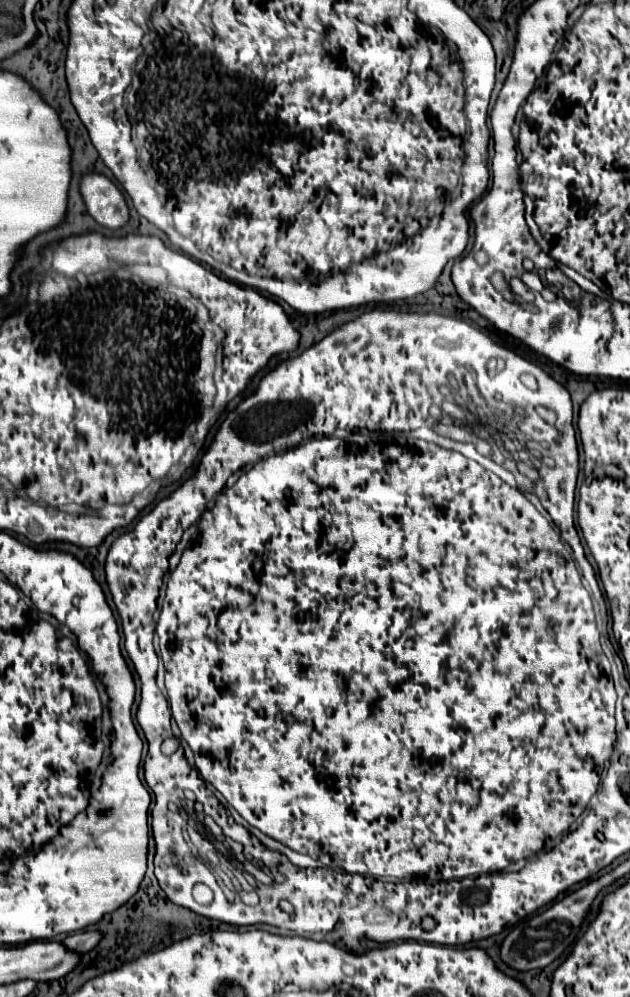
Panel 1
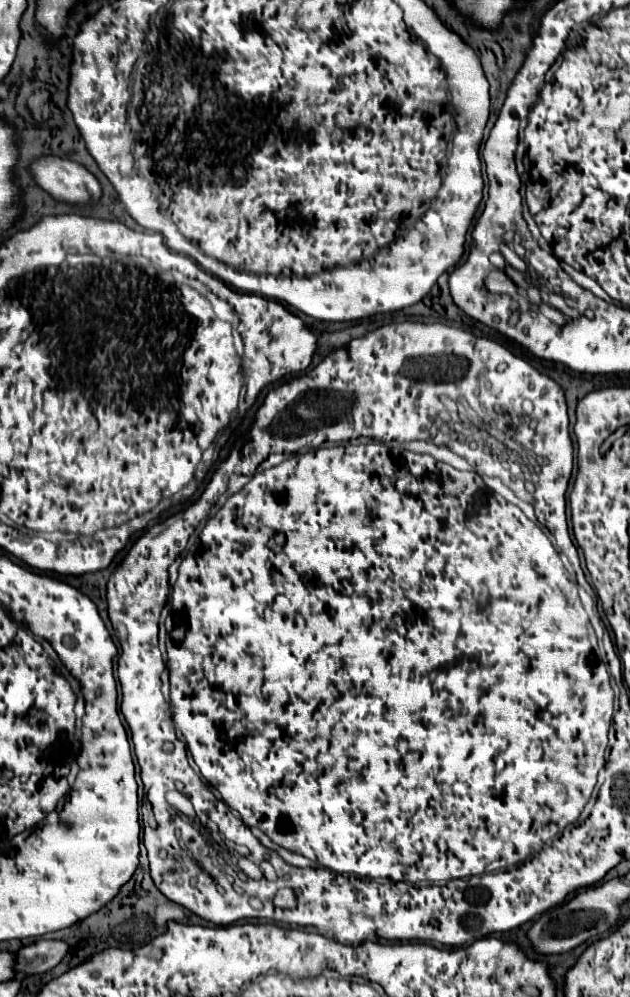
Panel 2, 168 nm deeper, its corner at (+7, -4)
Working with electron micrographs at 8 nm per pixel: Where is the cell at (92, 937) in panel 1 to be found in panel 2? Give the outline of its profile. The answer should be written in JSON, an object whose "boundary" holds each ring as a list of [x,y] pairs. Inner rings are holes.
{"boundary":[[[59,939],[31,943],[17,953],[17,971],[23,975],[45,973],[57,967],[67,953],[69,953],[69,945]]]}

